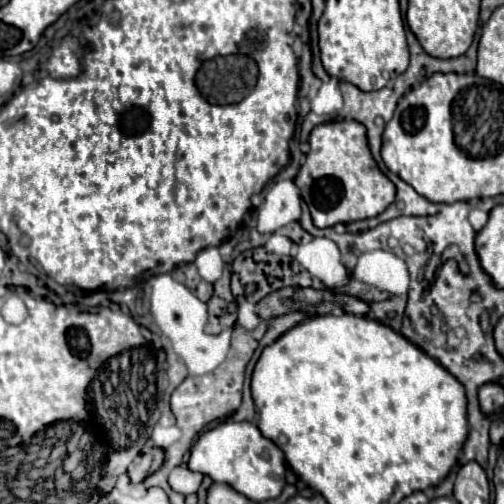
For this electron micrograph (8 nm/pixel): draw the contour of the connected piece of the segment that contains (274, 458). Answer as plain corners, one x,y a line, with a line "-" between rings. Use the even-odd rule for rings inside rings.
216,422
204,430
192,446
188,468
210,476
214,482
230,484
236,492
254,502
278,498
286,484
282,450
272,440
264,438
254,422
-
262,452
268,452
268,460
262,458

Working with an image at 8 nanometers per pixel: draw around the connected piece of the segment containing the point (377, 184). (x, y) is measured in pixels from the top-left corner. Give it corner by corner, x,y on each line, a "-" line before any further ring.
354,120
326,122
312,130
310,152
294,182
300,188
302,198
308,204
312,220
318,228
330,228
338,222
348,224
374,218
384,212
396,198
396,186
378,168
370,154
366,126

